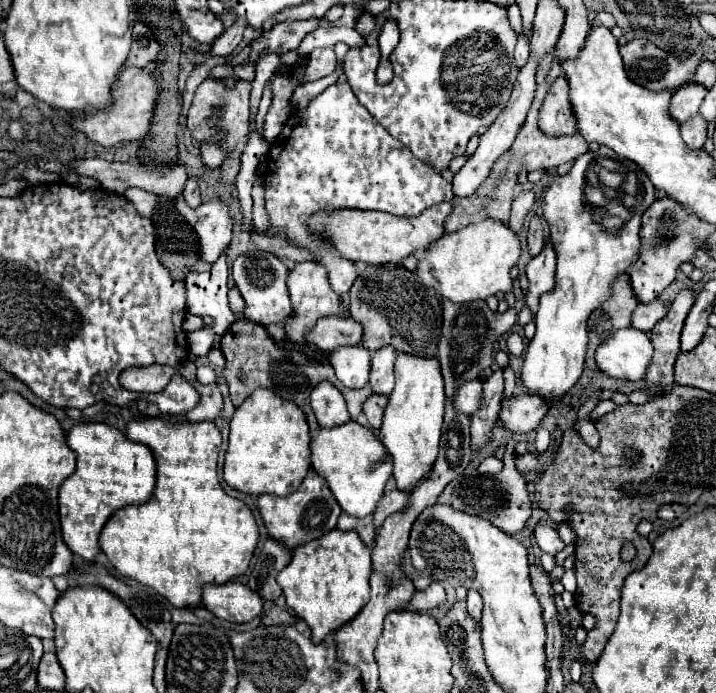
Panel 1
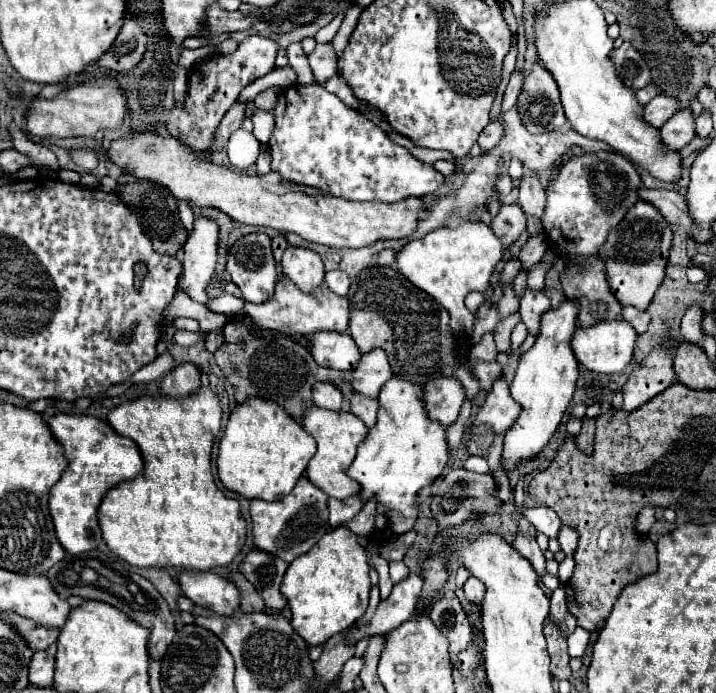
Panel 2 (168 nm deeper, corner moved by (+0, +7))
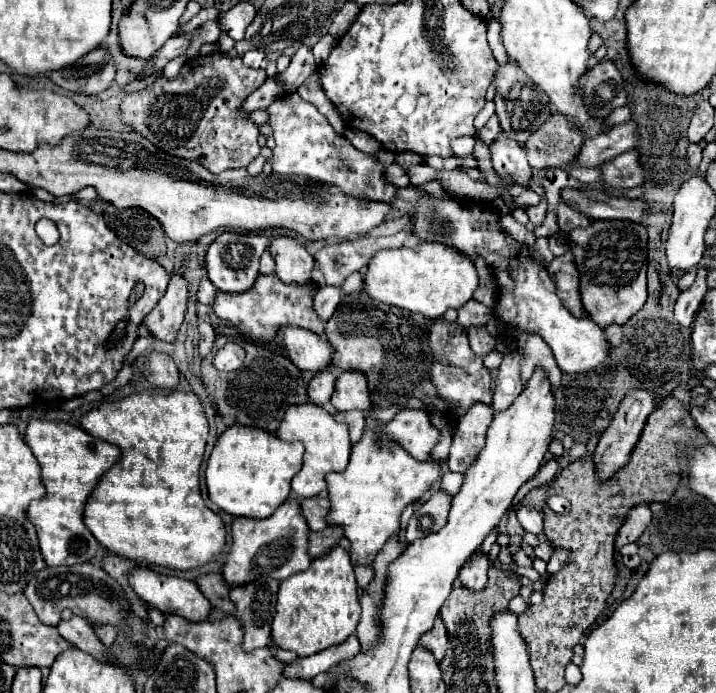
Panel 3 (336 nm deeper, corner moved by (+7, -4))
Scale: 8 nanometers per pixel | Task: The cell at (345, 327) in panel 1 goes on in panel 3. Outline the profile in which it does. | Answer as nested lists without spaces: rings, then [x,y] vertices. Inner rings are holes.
[[[260,274],[258,280],[254,282],[254,286],[246,292],[230,294],[230,292],[218,290],[212,310],[218,318],[232,322],[236,328],[240,328],[246,336],[250,336],[256,342],[274,340],[276,332],[282,324],[296,324],[314,334],[324,334],[326,324],[322,324],[322,320],[318,320],[318,316],[314,316],[314,308],[312,308],[316,290],[318,290],[318,284],[314,284],[314,282],[308,282],[304,286],[284,284],[282,280],[278,280],[276,274],[268,274],[268,276]]]

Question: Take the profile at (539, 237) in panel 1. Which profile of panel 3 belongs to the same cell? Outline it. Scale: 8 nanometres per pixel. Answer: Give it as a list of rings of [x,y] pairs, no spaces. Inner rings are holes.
[[[498,134],[498,138],[490,144],[490,154],[494,162],[494,170],[500,176],[512,176],[516,184],[528,188],[528,180],[532,178],[532,170],[526,164],[526,152],[522,146],[508,138],[506,134]]]

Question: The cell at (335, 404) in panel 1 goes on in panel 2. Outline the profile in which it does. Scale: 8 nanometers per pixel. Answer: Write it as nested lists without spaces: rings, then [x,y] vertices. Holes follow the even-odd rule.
[[[317,383],[313,385],[313,401],[317,407],[329,409],[329,411],[341,411],[341,391],[329,383]]]

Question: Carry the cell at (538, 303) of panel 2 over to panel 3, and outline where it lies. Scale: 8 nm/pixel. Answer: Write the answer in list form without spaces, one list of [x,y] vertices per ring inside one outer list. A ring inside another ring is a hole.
[[[518,336],[518,354],[520,354],[520,378],[522,384],[526,386],[530,376],[534,374],[536,368],[542,368],[548,376],[550,388],[552,392],[556,392],[560,388],[560,368],[550,352],[550,348],[544,344],[544,340],[540,336]]]

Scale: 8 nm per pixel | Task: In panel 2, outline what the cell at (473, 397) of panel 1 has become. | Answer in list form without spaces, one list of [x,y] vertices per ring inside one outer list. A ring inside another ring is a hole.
[[[437,377],[427,383],[425,407],[431,419],[443,427],[451,425],[459,417],[459,409],[465,401],[465,389],[455,377]]]

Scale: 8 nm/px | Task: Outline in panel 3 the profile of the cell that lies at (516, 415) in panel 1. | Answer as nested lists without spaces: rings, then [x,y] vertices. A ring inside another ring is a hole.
[[[474,404],[462,418],[458,418],[448,458],[448,468],[452,472],[466,472],[470,460],[478,456],[482,444],[486,442],[486,430],[490,426],[490,420],[492,408],[484,404]]]

